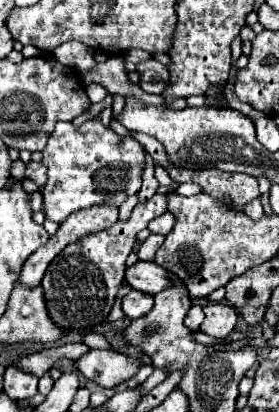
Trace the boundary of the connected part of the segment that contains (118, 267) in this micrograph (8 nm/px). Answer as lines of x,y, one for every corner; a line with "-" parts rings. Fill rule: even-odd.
157,193
147,203
137,203
127,221
117,221
117,225
109,229
91,233
67,245
67,249
63,249
49,263
41,281
51,319
67,329
87,331
97,321
97,315
105,317
111,311
117,291
125,279
125,261
133,245
137,243
137,233
143,231
149,225
149,221
163,215
165,211
167,211
167,195

